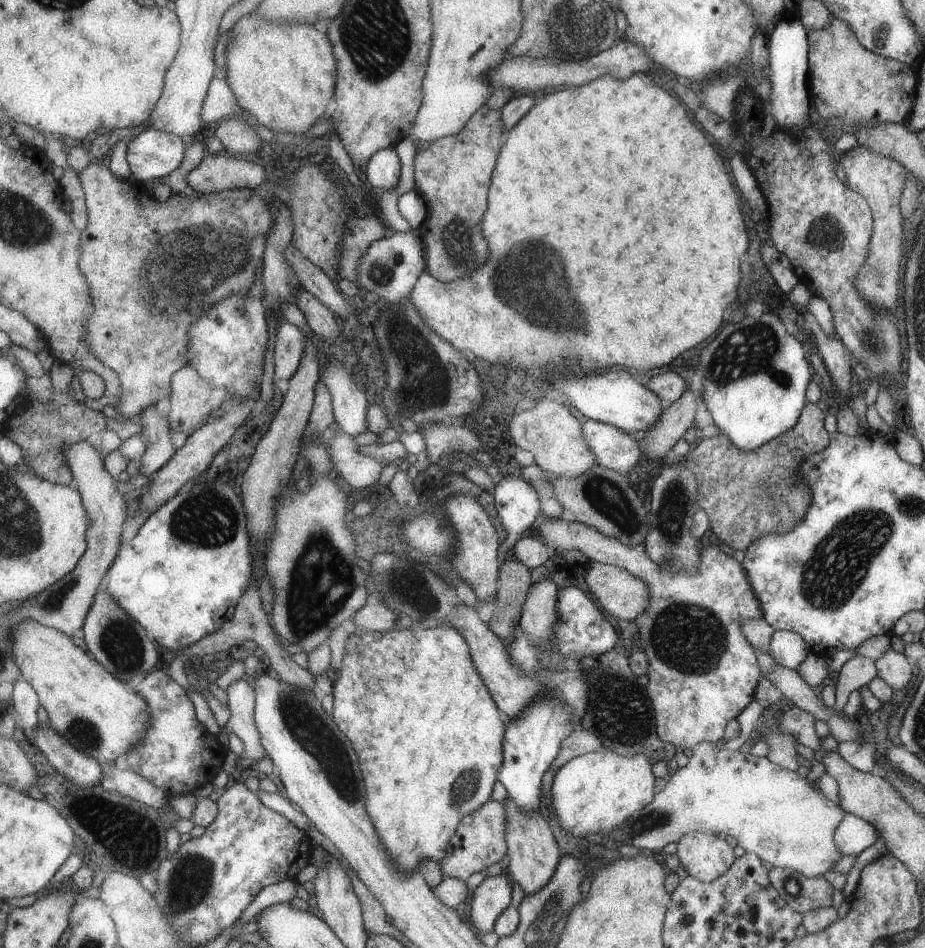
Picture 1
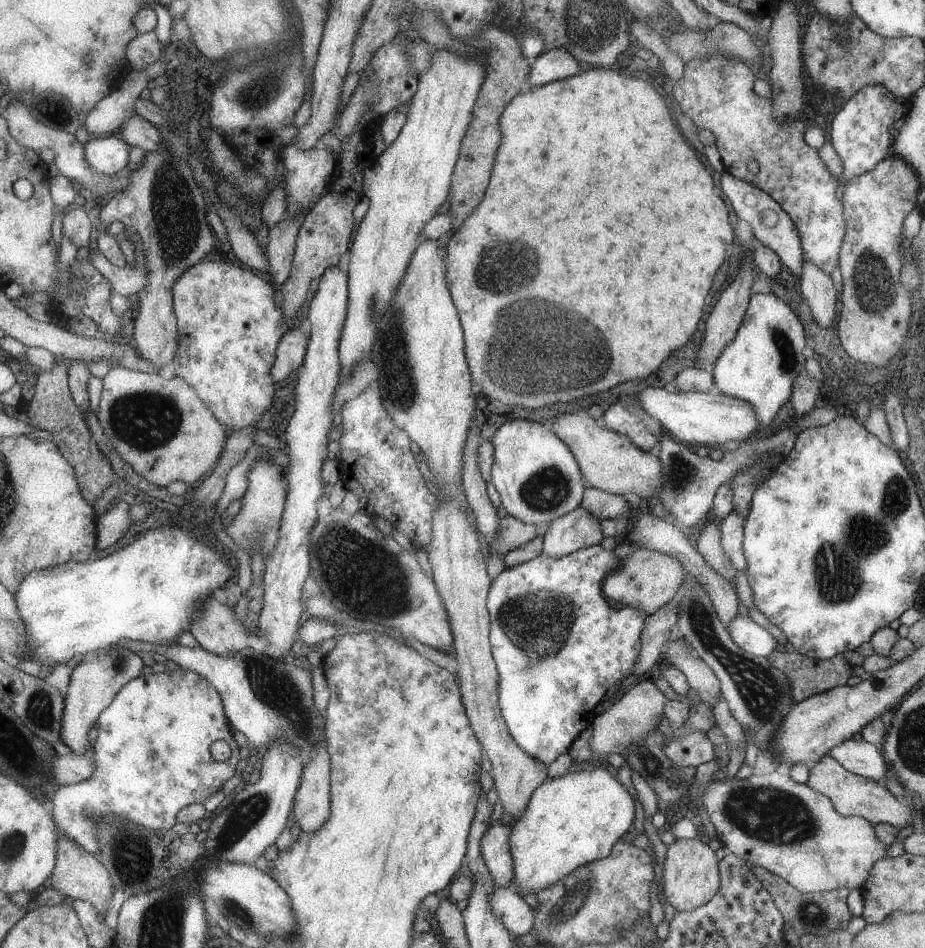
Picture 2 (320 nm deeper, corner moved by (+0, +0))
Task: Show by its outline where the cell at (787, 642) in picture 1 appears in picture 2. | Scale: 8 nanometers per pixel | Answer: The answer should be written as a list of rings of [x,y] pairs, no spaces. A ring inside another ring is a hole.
[[[736,614],[730,625],[726,626],[726,631],[741,650],[754,657],[765,657],[779,647],[767,630],[753,622],[749,616],[742,617]]]

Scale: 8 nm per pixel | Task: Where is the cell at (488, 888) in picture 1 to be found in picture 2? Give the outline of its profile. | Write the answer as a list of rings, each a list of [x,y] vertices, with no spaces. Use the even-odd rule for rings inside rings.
[[[498,820],[488,825],[479,839],[479,850],[494,888],[509,887],[513,878],[509,838],[510,826]]]

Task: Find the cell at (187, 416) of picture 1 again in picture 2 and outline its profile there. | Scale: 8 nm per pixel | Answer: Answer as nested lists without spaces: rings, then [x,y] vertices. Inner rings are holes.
[[[113,366],[102,379],[97,418],[107,438],[143,478],[159,487],[181,480],[186,485],[202,480],[218,463],[230,430],[214,415],[208,404],[198,395],[196,388],[182,376],[163,378],[156,372],[142,372]]]

